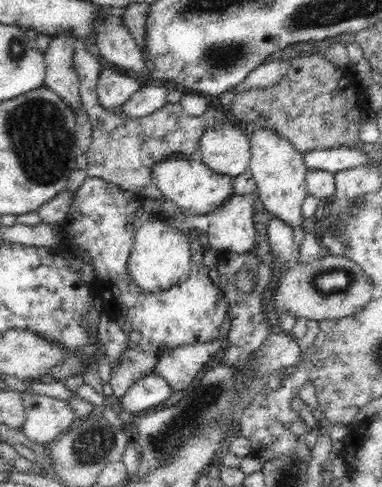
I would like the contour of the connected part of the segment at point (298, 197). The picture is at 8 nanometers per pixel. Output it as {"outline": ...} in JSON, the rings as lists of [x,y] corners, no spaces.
{"outline":[[[255,128],[249,138],[251,146],[251,161],[249,170],[255,180],[256,197],[262,208],[270,215],[283,220],[293,229],[302,226],[302,204],[307,198],[305,185],[306,171],[303,153],[298,152],[289,140],[280,138],[273,130]]]}

